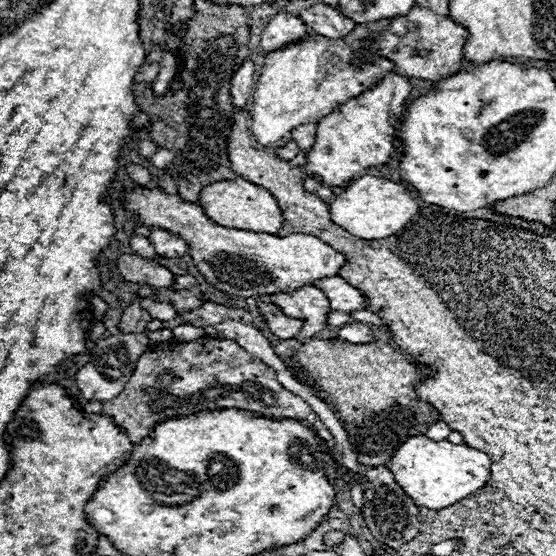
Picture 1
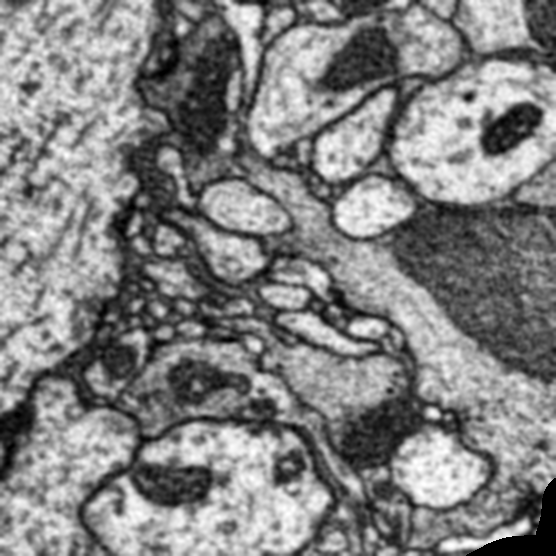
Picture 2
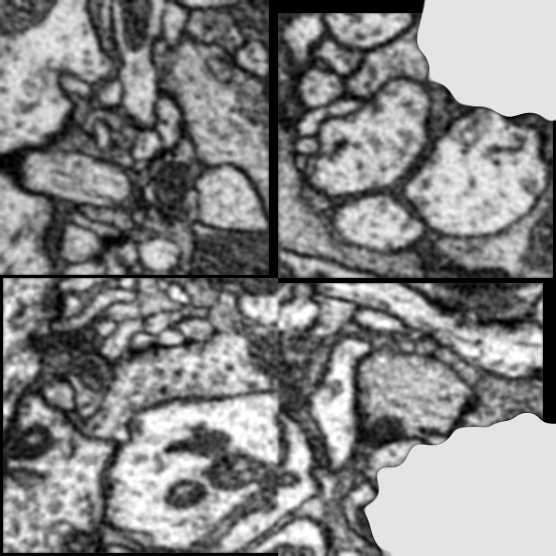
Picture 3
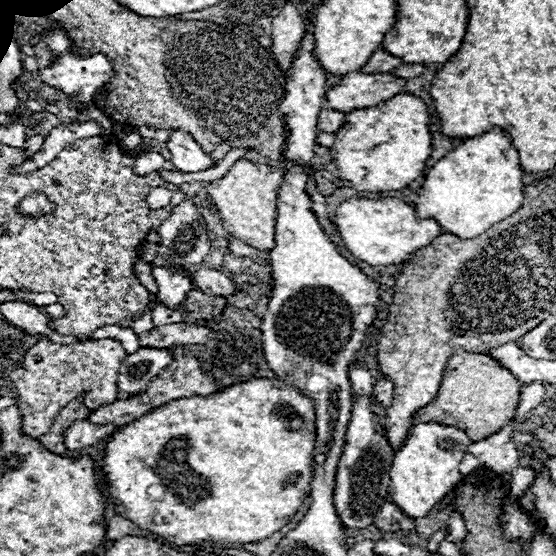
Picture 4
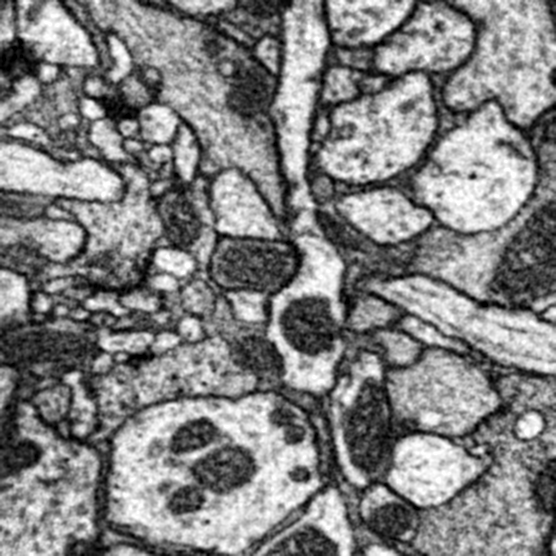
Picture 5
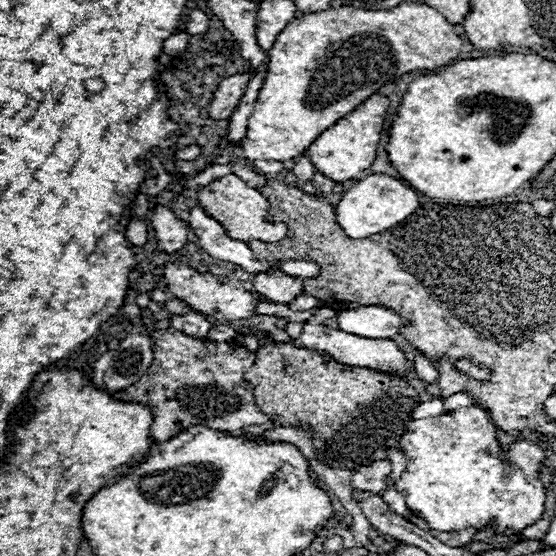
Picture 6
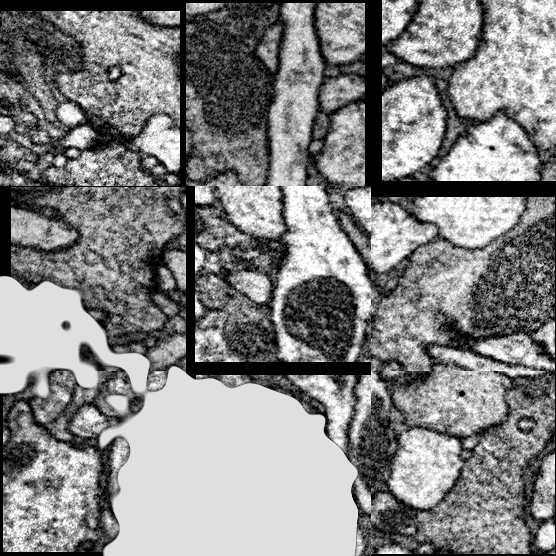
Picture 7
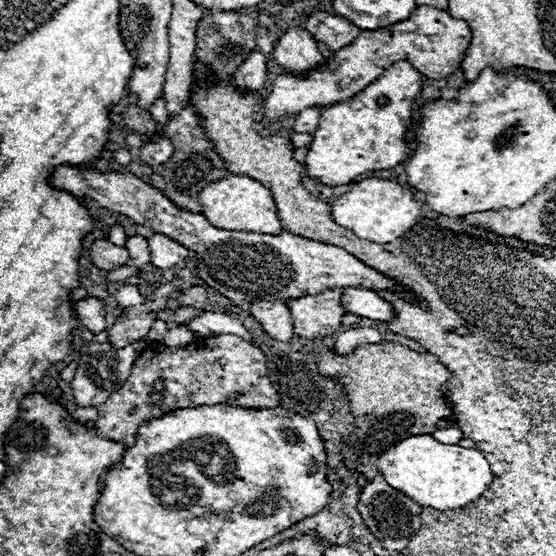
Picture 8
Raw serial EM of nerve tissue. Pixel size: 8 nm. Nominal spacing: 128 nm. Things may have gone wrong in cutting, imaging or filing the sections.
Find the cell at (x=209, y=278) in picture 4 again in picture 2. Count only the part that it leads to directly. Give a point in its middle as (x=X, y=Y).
(x=316, y=332)

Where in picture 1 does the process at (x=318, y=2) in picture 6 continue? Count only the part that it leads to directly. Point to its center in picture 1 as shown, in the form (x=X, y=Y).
(x=315, y=18)

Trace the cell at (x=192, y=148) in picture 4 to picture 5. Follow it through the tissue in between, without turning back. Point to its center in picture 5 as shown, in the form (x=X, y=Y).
(x=159, y=124)

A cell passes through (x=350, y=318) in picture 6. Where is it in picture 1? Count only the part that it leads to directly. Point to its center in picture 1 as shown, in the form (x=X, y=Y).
(x=358, y=334)

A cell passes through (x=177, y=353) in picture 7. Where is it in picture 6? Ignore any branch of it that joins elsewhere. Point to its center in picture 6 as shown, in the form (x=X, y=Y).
(x=194, y=325)

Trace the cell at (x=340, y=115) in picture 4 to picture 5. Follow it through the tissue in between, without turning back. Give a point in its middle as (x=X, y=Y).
(x=322, y=127)

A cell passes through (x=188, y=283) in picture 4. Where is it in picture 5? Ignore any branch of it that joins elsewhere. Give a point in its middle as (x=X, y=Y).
(x=176, y=262)

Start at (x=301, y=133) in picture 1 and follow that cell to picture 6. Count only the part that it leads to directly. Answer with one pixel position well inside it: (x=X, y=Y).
(x=304, y=171)

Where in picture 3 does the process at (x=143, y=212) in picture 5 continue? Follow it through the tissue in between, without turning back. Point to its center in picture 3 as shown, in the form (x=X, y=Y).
(x=122, y=220)

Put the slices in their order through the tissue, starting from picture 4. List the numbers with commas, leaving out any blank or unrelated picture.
4, 7, 5, 3, 8, 1, 2, 6

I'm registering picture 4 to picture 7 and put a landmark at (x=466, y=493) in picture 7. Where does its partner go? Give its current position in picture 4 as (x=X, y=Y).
(x=467, y=495)

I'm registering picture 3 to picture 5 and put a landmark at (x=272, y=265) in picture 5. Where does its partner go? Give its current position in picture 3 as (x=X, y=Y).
(x=262, y=261)

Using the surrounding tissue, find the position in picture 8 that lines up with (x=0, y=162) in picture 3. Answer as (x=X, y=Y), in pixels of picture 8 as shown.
(x=9, y=166)

